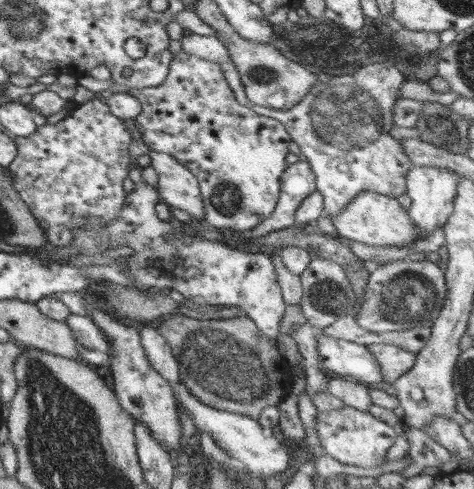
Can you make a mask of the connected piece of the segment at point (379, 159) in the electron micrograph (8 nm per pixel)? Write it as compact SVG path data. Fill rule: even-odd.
M190 34L182 37L181 42L184 53L220 65L224 79L240 105L254 111L256 115L276 119L284 125L314 172L316 191L322 195L326 217L342 213L362 192L375 192L392 198L407 193L405 182L412 166L411 159L405 149L401 148L399 139L388 133L393 125L392 108L396 99L401 97L400 86L405 78L390 61L384 63L384 71L381 71L378 64L364 66L356 73L332 76L330 81L320 82L310 89L303 101L292 105L292 109L274 110L249 101L236 67L228 57L226 47L218 39Z

